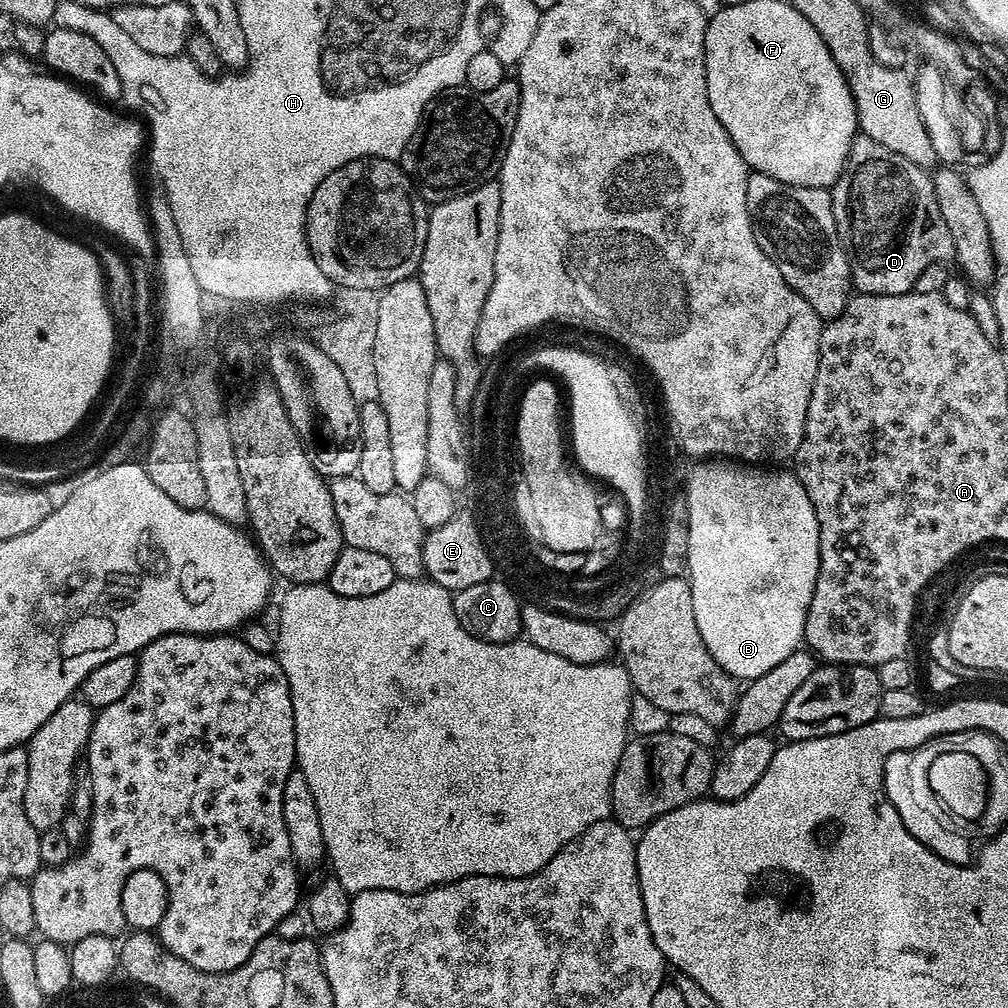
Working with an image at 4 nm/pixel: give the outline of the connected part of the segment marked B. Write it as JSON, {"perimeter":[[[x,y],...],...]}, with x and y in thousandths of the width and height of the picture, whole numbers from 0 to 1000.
{"perimeter":[[[702,454],[702,455],[699,455],[699,456],[698,456],[698,457],[697,457],[697,458],[694,458],[694,459],[691,459],[691,460],[694,460],[694,461],[692,461],[692,462],[691,462],[691,464],[690,464],[690,465],[688,465],[688,466],[688,466],[688,468],[687,468],[687,469],[685,469],[685,470],[684,470],[684,472],[683,472],[683,482],[682,482],[682,481],[681,481],[681,489],[682,489],[682,500],[683,500],[683,528],[684,528],[684,534],[683,534],[683,554],[682,554],[682,566],[681,566],[681,574],[682,574],[682,576],[683,576],[683,580],[684,580],[684,581],[685,581],[685,582],[687,582],[687,592],[688,592],[688,593],[688,593],[688,617],[692,617],[692,629],[696,629],[696,637],[700,637],[700,645],[704,645],[704,649],[708,649],[708,657],[712,657],[712,661],[716,661],[716,662],[717,662],[717,663],[718,663],[718,664],[719,664],[719,665],[720,665],[720,666],[721,666],[721,667],[722,667],[722,668],[723,668],[723,669],[724,669],[724,670],[726,670],[726,671],[727,671],[727,673],[729,673],[729,674],[730,674],[730,675],[731,675],[731,676],[734,676],[734,677],[741,677],[741,676],[743,676],[743,675],[747,675],[747,674],[748,674],[748,673],[752,673],[752,672],[753,672],[753,671],[755,671],[755,670],[756,670],[756,669],[760,669],[760,665],[768,665],[768,661],[772,661],[772,657],[776,657],[776,656],[778,656],[778,655],[779,655],[779,653],[784,653],[784,649],[788,649],[788,648],[789,648],[789,647],[790,647],[790,646],[791,646],[791,645],[792,645],[792,644],[793,644],[793,643],[794,643],[794,642],[795,642],[795,639],[796,639],[796,636],[797,636],[797,633],[798,633],[798,622],[799,622],[799,621],[800,621],[800,609],[801,609],[801,608],[802,608],[802,606],[803,606],[803,605],[804,605],[804,593],[805,593],[805,592],[806,592],[806,590],[807,590],[807,589],[808,589],[808,585],[809,585],[809,584],[810,584],[810,574],[811,574],[811,573],[812,573],[812,565],[813,565],[813,564],[813,564],[813,535],[813,535],[813,534],[812,534],[812,526],[813,526],[813,525],[813,525],[813,523],[813,523],[813,522],[812,522],[812,514],[811,514],[811,513],[810,513],[810,511],[809,511],[809,510],[808,510],[808,502],[807,502],[807,501],[806,501],[806,499],[805,499],[805,498],[804,498],[804,494],[803,494],[803,493],[802,493],[802,491],[801,491],[801,490],[800,490],[800,486],[799,486],[799,485],[798,485],[798,483],[797,483],[797,482],[796,482],[796,478],[795,478],[795,477],[794,477],[794,475],[793,475],[793,474],[791,474],[791,472],[789,472],[789,471],[788,471],[788,470],[787,470],[787,469],[786,469],[786,468],[785,468],[785,467],[782,467],[782,468],[770,468],[770,467],[774,467],[774,466],[767,466],[767,465],[766,465],[766,464],[765,464],[765,463],[762,463],[762,462],[751,462],[751,461],[749,461],[749,460],[743,460],[743,459],[741,459],[741,458],[731,458],[731,457],[729,457],[729,456],[727,456],[727,455],[725,455],[725,454]]]}

